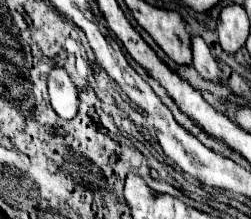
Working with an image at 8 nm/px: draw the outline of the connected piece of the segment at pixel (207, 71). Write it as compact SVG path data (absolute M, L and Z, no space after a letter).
M192 35L192 65L204 79L218 79L220 69L200 35Z

